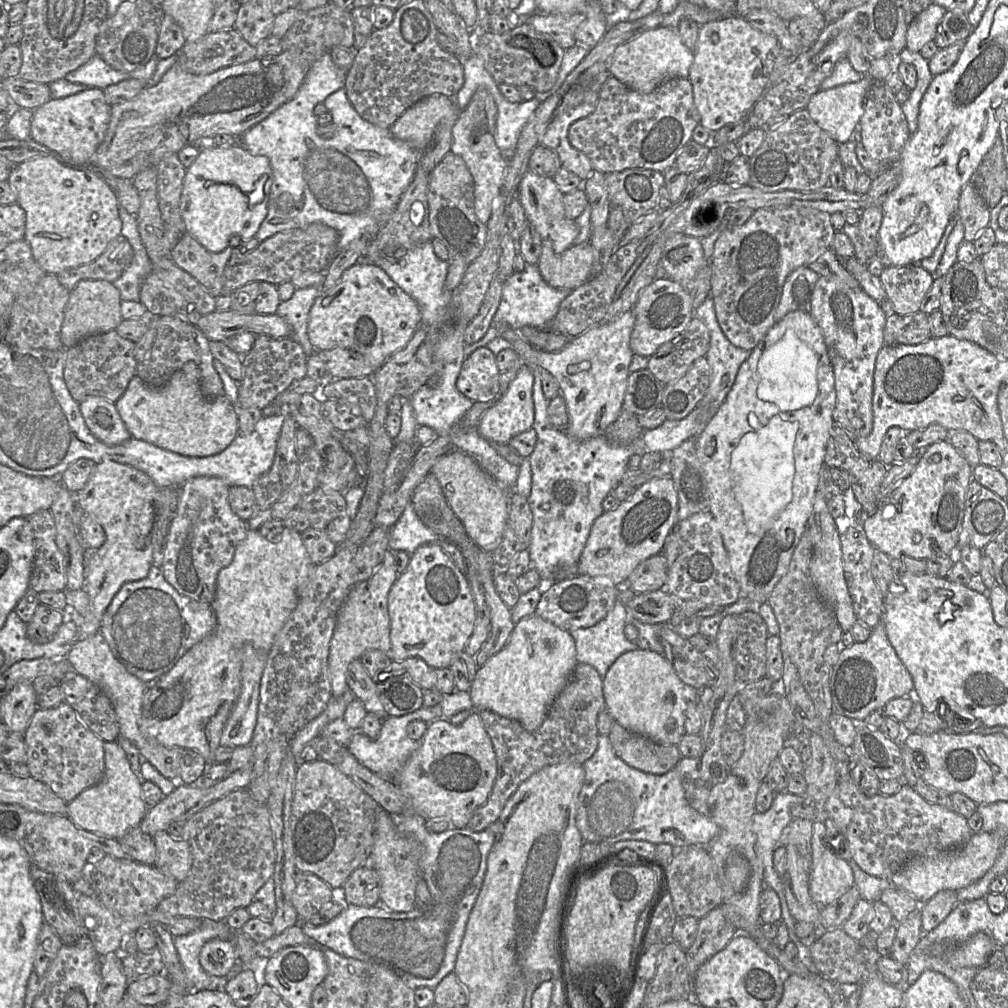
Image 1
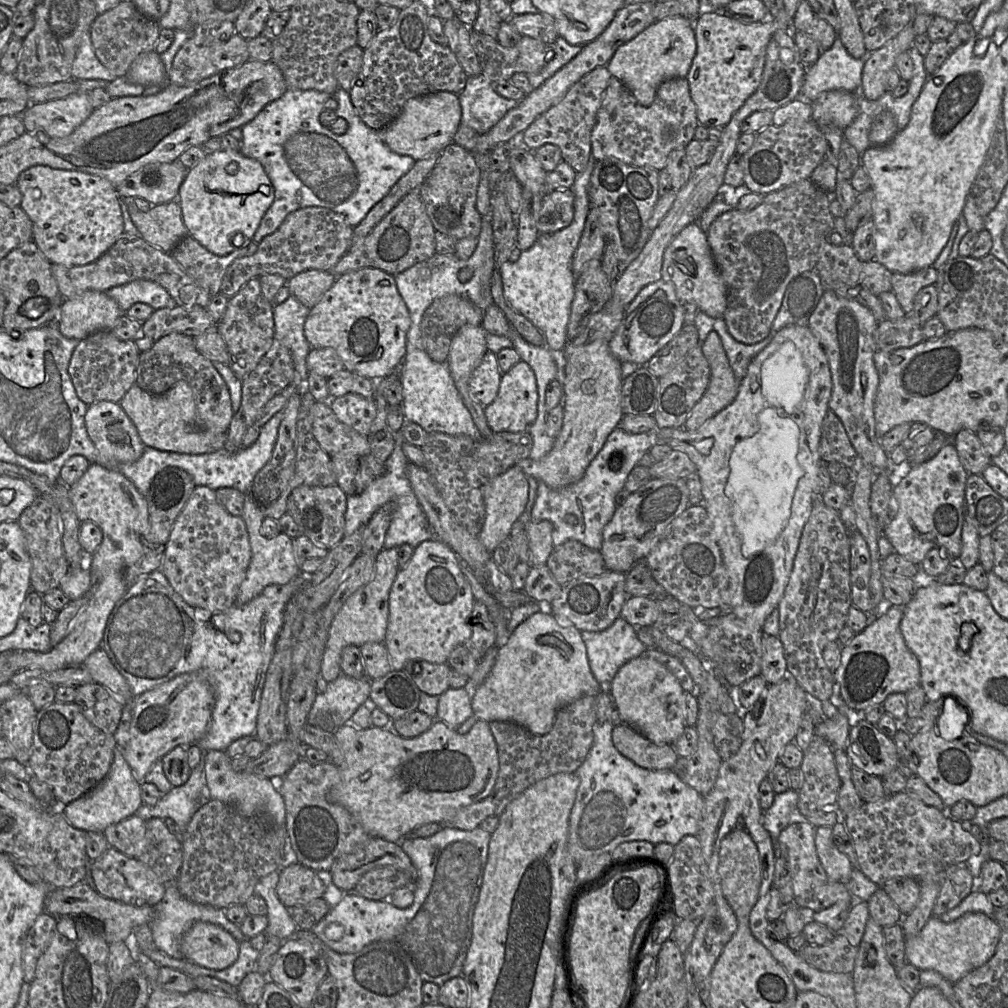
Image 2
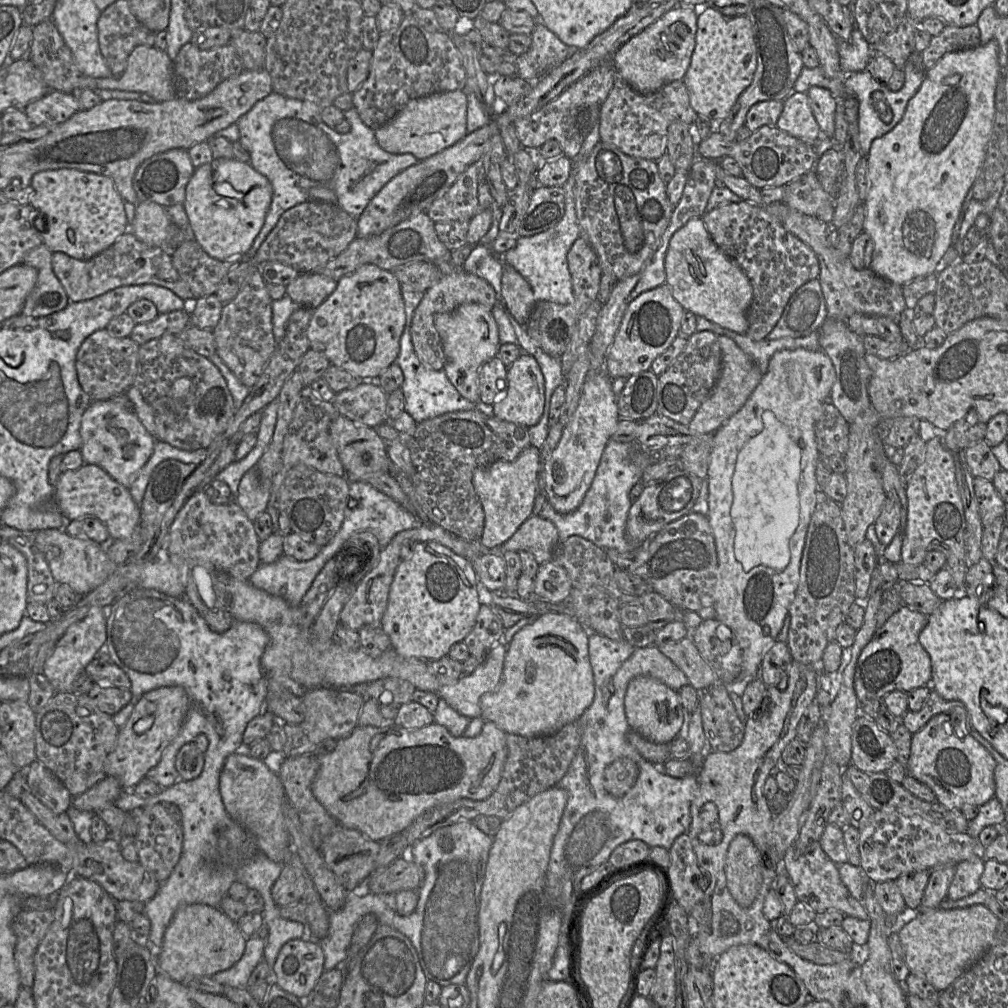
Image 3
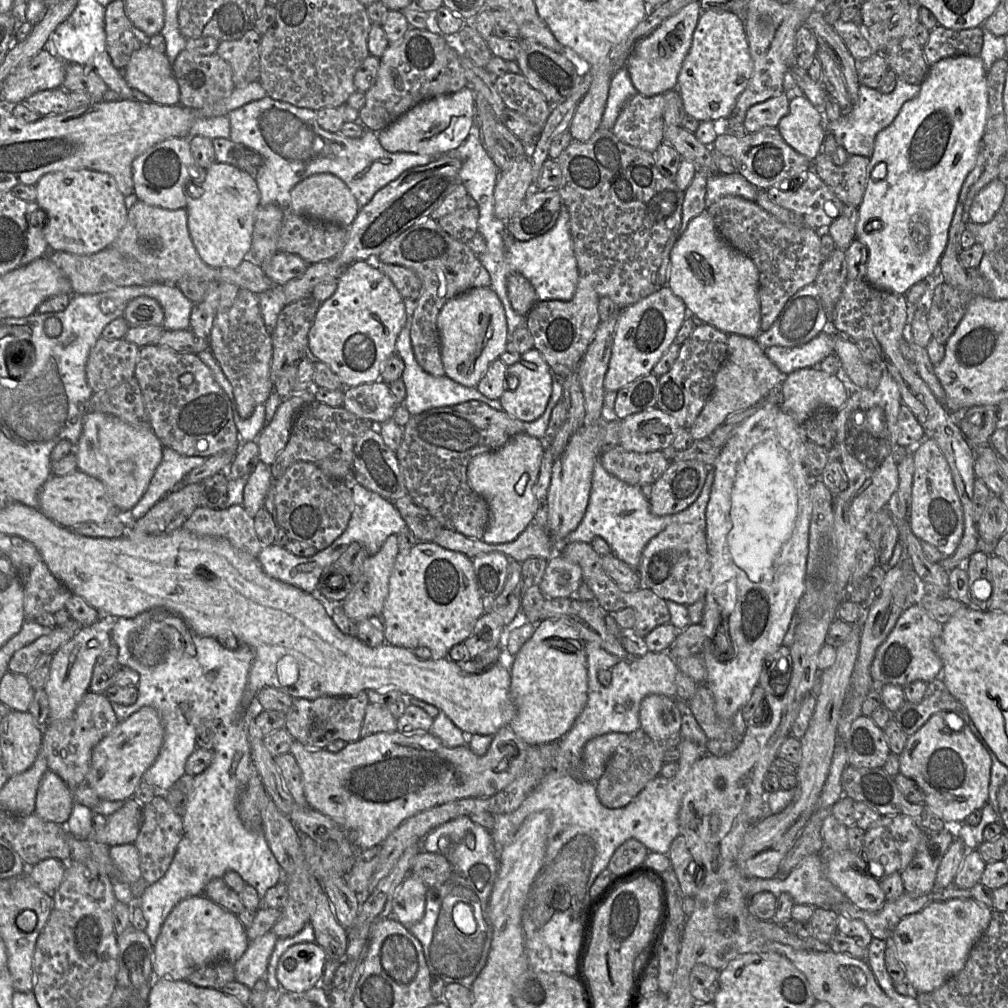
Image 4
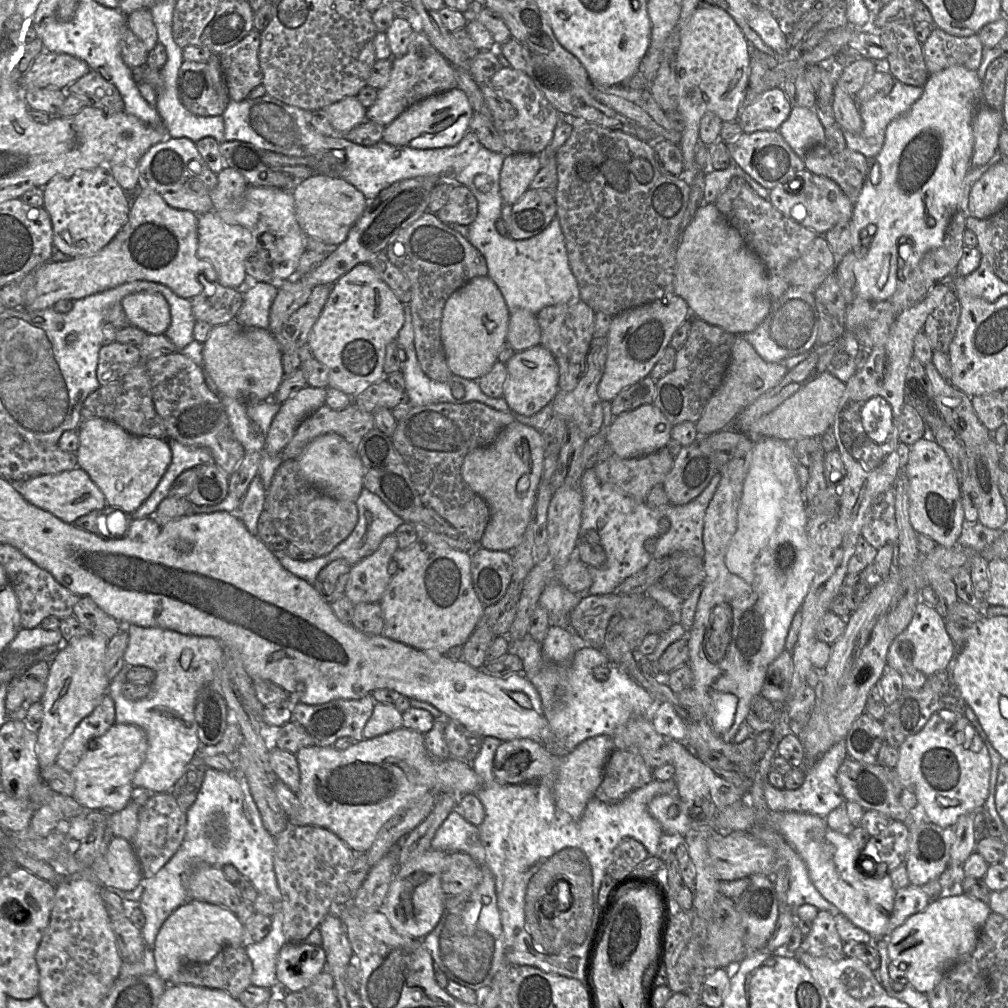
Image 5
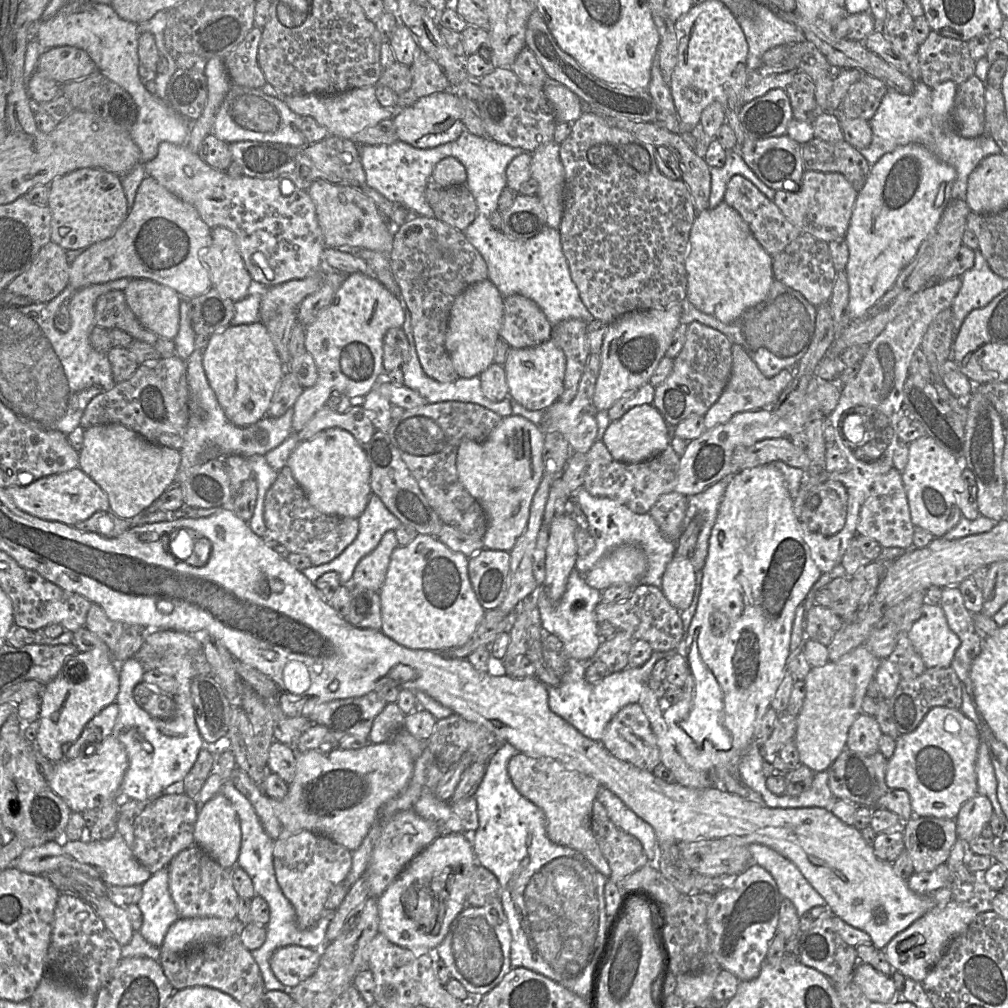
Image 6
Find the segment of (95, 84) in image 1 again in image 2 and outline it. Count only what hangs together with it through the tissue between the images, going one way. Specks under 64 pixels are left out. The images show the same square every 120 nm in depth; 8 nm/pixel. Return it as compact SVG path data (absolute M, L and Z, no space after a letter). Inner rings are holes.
M91 31L83 34L71 70L72 80L104 80L112 82L117 77L101 64L91 42Z

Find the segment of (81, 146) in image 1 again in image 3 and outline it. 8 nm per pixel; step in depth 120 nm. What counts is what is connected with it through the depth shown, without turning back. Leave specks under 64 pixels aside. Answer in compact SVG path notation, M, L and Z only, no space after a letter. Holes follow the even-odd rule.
M50 90L41 99L27 105L24 113L32 126L55 125L80 111L77 93Z

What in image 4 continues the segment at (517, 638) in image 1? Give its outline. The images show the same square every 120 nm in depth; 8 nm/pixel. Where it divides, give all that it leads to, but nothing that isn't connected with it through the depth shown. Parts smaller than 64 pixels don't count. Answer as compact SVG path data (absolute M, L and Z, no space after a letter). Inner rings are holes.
M547 619L536 625L536 629L532 637L524 643L518 653L510 660L510 697L516 706L516 715L509 723L508 727L528 745L538 745L559 740L570 730L584 709L588 698L587 657L585 652L585 643L586 642L580 637L578 631L573 626L562 621Z

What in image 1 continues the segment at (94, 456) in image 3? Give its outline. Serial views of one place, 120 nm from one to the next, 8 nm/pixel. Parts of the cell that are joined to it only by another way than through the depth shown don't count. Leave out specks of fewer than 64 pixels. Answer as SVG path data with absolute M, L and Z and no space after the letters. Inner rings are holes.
M88 396L80 402L79 409L86 426L99 441L114 446L131 438L115 403L103 397Z

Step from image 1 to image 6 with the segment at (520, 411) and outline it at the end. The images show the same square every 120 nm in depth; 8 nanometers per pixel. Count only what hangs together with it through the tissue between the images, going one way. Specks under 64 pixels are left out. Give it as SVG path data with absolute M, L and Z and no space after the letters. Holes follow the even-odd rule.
M551 338L535 347L510 347L502 366L509 396L527 410L544 411L559 400L564 386L566 359L562 349Z

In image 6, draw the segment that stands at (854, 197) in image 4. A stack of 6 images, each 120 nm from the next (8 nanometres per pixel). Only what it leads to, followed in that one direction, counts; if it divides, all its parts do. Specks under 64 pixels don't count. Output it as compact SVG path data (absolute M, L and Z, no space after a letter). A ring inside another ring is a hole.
M813 138L802 145L801 154L805 171L840 173L858 193L863 188L871 168L860 151L845 140L827 143Z

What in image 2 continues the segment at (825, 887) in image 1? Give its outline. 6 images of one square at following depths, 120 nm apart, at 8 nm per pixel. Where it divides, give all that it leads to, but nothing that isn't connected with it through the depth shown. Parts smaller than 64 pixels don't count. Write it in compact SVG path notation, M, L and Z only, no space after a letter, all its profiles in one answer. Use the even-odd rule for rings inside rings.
M820 826L816 828L815 847L828 877L833 881L846 884L850 879L853 866L848 857L835 845L832 827Z

